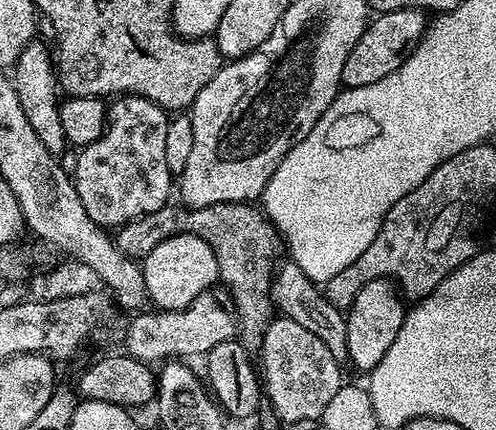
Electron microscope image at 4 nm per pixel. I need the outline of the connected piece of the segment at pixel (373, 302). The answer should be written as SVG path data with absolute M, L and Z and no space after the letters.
M375 279L362 285L362 289L358 289L358 297L354 297L351 307L346 312L347 362L353 363L364 373L371 373L378 365L378 361L386 357L386 349L394 345L394 337L398 337L398 329L402 329L405 314L405 300L393 280Z

